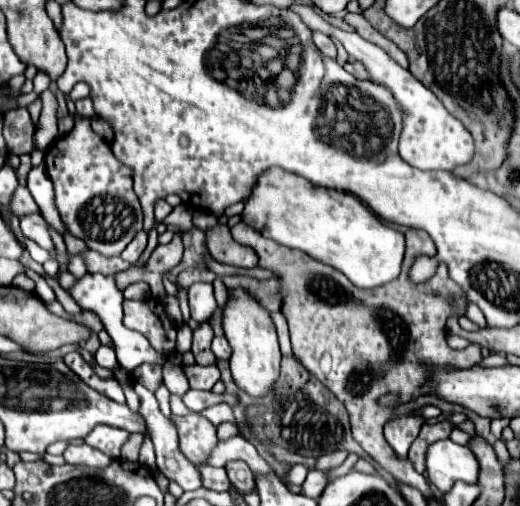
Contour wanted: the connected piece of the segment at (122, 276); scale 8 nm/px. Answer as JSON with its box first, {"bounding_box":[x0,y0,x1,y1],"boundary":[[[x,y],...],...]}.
{"bounding_box":[116,231,183,291],"boundary":[[[183,231],[175,233],[174,239],[168,243],[168,245],[158,245],[154,249],[154,253],[150,255],[148,263],[142,265],[142,267],[130,267],[122,273],[116,273],[116,285],[120,291],[124,290],[124,287],[128,283],[138,283],[138,281],[144,281],[150,285],[150,289],[164,289],[162,285],[162,277],[180,263],[182,259],[182,238]]]}

